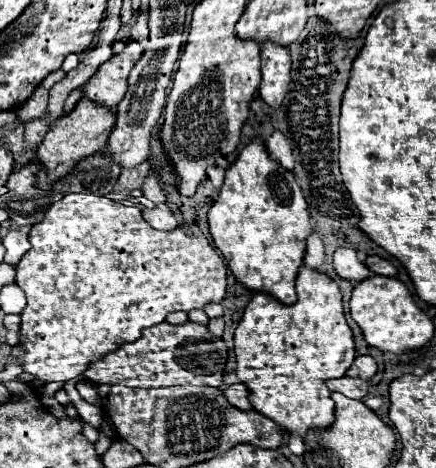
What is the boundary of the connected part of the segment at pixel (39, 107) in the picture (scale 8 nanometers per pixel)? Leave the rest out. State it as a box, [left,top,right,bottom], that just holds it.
[17,87,47,123]

